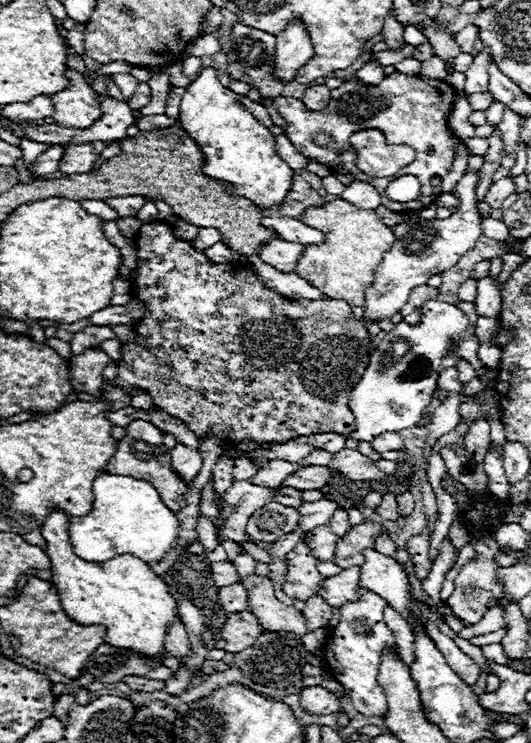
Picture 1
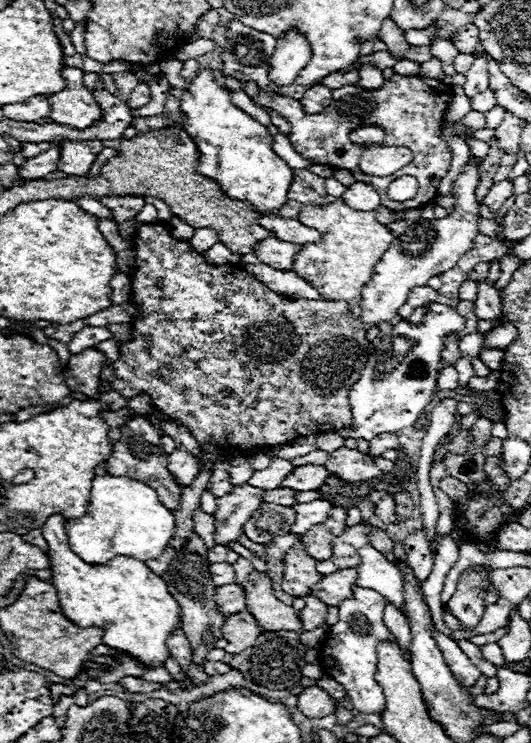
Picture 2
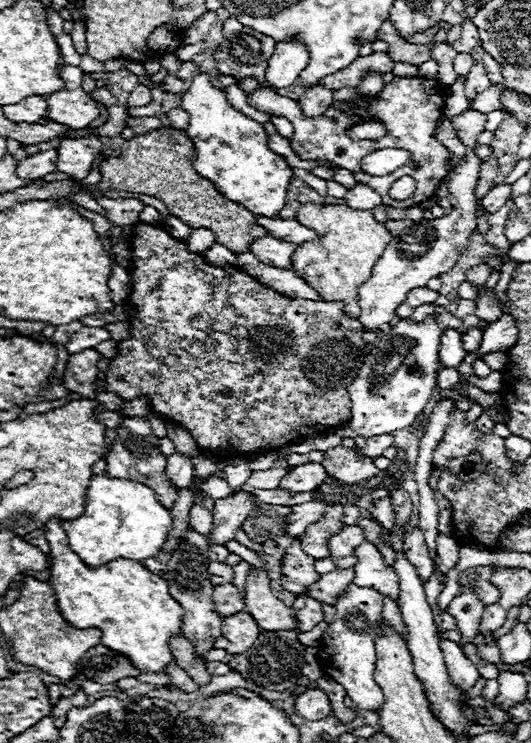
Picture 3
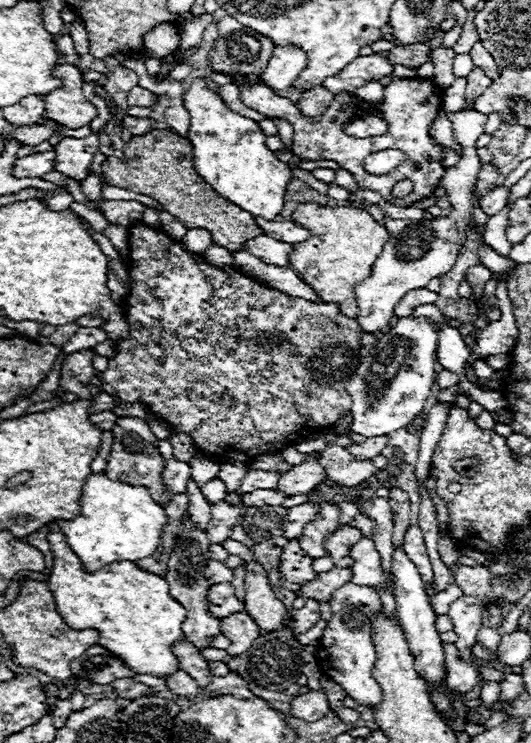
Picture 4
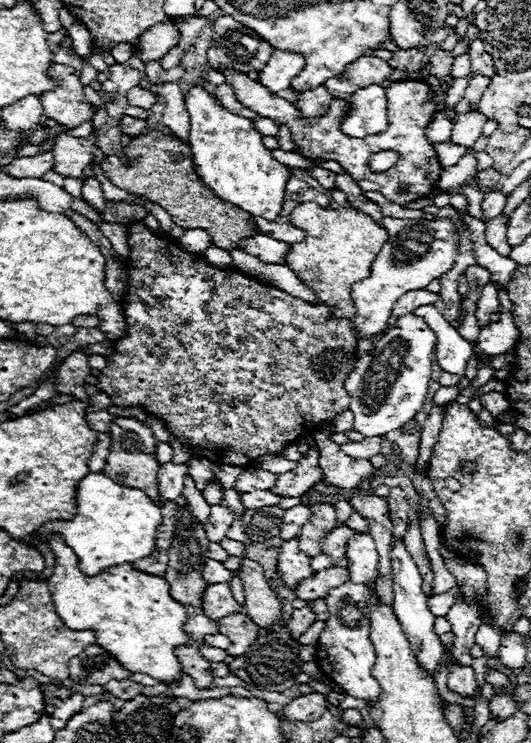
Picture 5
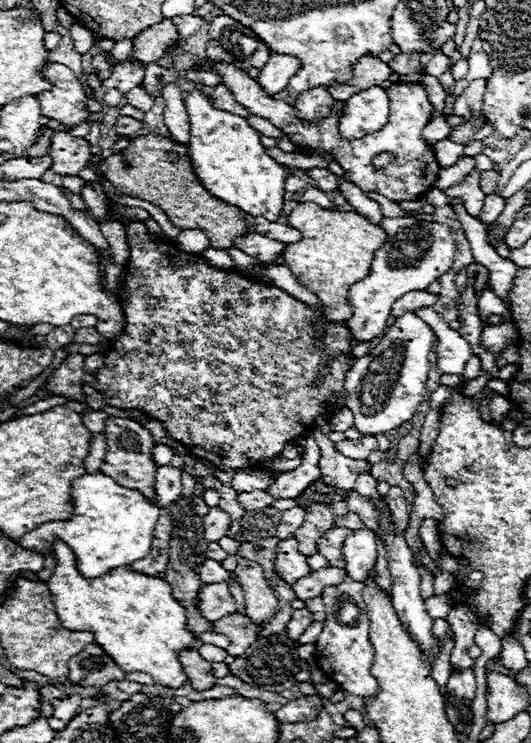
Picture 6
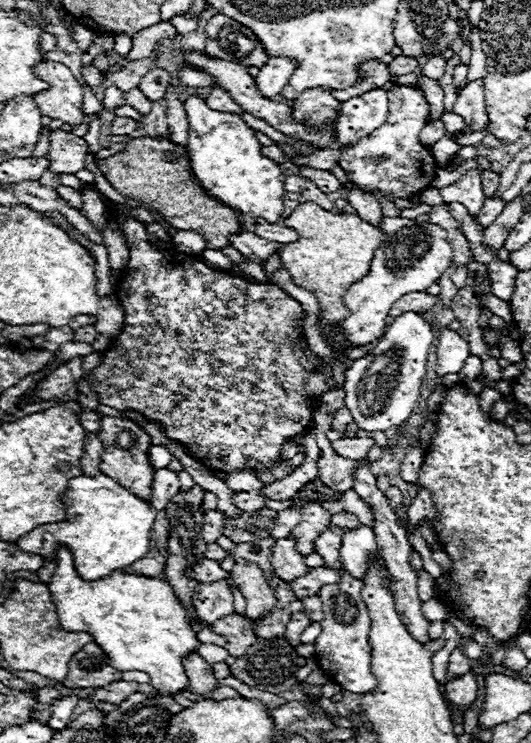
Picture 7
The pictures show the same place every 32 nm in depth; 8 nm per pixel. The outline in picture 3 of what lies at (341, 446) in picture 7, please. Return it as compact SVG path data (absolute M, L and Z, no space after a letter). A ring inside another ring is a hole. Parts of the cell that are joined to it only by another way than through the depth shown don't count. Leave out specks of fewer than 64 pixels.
M388 434L388 436L374 436L372 440L366 440L366 446L364 446L364 448L354 446L352 450L354 450L354 452L360 452L362 456L376 458L376 456L382 456L382 452L384 452L388 446L394 446L394 438L392 438L390 434Z

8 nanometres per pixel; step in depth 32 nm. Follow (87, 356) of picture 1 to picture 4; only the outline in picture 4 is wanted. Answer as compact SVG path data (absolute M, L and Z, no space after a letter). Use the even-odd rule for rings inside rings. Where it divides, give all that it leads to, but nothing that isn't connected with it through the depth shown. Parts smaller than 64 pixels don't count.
M86 350L86 352L76 352L70 354L64 364L62 364L62 372L60 372L60 390L62 392L72 392L76 394L80 400L90 400L90 380L92 376L96 376L96 370L92 368L92 358L96 354Z

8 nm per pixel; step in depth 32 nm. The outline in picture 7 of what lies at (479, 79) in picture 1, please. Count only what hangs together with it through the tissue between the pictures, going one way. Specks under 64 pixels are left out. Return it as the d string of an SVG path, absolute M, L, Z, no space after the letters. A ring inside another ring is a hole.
M480 80L468 82L468 86L458 94L454 114L462 116L472 132L480 132L488 126L488 114L484 106L484 86Z

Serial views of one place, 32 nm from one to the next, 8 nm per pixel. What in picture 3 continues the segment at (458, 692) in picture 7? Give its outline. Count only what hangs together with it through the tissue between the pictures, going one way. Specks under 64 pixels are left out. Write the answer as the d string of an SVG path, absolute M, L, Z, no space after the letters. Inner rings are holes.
M440 638L440 648L444 652L444 660L448 664L448 674L452 684L456 684L458 688L464 688L464 692L470 690L480 678L480 672L476 670L476 666L462 654L456 642Z

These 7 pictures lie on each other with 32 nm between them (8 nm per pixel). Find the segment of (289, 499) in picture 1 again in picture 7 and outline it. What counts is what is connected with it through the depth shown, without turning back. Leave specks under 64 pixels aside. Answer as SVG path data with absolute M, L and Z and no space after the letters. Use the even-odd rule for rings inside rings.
M234 492L232 502L234 502L234 506L238 506L244 512L254 512L254 510L264 508L264 504L268 500L260 492Z

